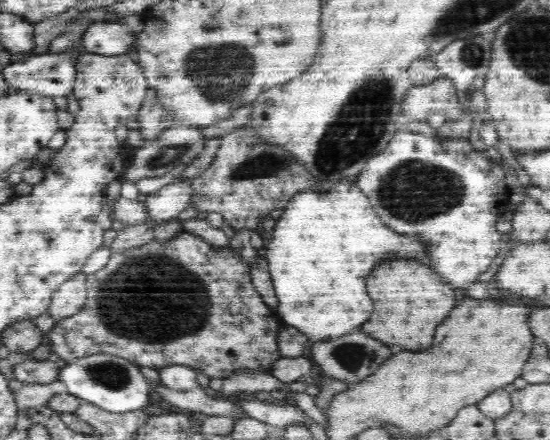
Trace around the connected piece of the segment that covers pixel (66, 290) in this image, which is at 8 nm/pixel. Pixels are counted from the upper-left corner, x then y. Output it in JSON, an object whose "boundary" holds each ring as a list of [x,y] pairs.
{"boundary":[[[82,272],[77,273],[57,287],[47,311],[55,323],[77,313],[85,305],[88,295],[86,277]]]}

